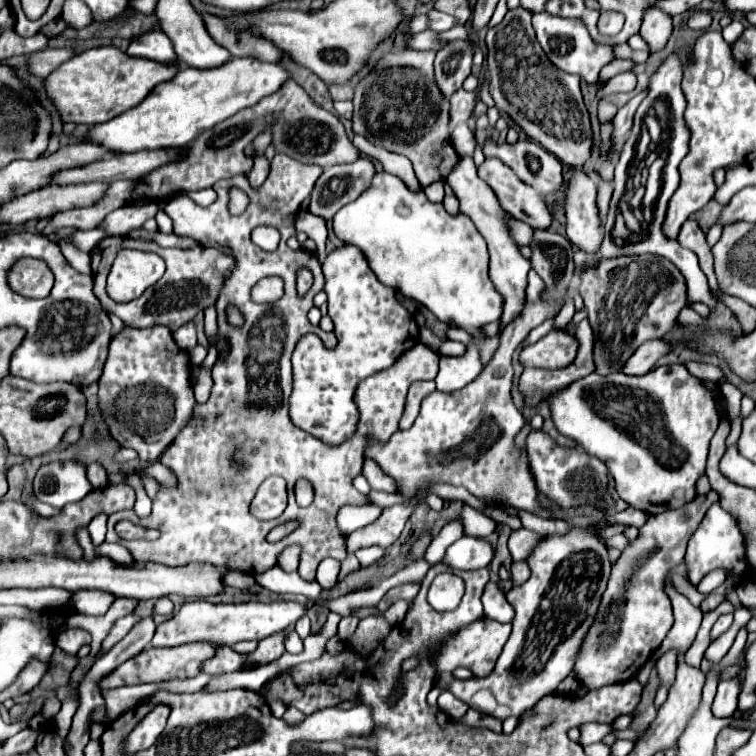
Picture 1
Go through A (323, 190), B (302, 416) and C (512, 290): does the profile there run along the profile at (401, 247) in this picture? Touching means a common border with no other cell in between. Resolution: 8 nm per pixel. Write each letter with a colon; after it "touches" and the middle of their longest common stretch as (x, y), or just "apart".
A: touches (357, 198)
B: touches (370, 267)
C: touches (489, 260)

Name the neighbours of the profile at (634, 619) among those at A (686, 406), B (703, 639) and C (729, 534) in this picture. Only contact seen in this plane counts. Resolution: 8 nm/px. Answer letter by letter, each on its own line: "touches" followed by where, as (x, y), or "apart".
A: touches (674, 508)
B: apart
C: touches (696, 529)

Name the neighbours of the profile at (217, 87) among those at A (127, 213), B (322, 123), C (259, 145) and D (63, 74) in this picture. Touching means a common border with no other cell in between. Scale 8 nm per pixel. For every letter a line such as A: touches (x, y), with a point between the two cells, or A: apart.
A: apart
B: touches (237, 112)
C: apart
D: touches (141, 102)

